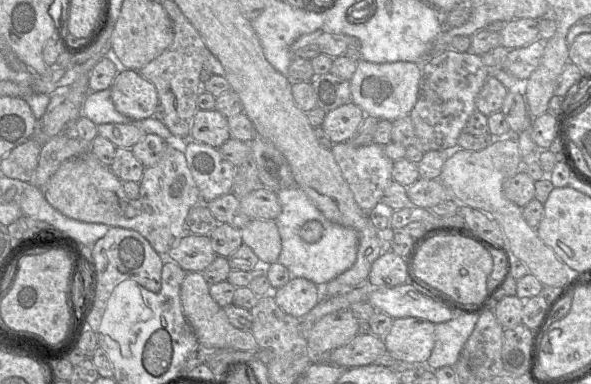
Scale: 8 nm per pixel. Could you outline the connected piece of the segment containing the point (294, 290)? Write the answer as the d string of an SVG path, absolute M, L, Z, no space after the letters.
M292 277L287 284L273 290L272 294L284 312L302 319L320 301L322 289L308 279Z

